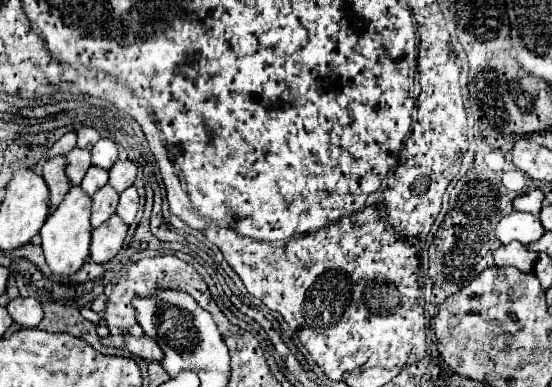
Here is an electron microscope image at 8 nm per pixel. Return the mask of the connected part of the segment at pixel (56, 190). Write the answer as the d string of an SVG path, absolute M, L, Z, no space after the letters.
M55 157L43 165L43 179L51 193L51 213L65 199L65 193L71 189L71 183L65 175L65 157Z

